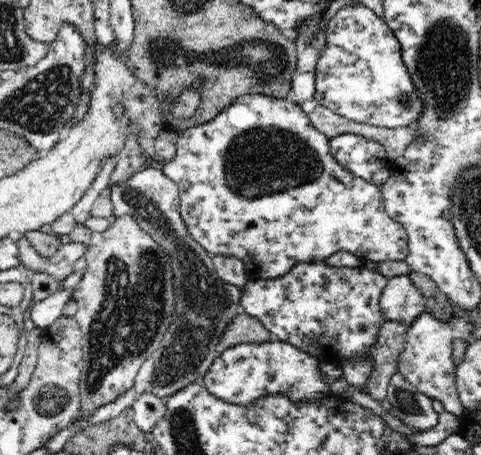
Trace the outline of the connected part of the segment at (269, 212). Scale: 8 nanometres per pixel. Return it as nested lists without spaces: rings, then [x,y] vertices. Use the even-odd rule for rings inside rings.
[[[264,94],[242,95],[236,97],[226,108],[223,108],[212,120],[198,126],[192,126],[177,134],[177,149],[172,160],[163,164],[164,174],[172,179],[179,188],[180,214],[188,227],[188,232],[195,242],[214,255],[236,257],[242,259],[248,278],[276,279],[288,275],[298,263],[324,261],[327,257],[342,250],[360,257],[363,261],[374,263],[384,261],[404,261],[408,256],[408,240],[405,228],[385,211],[383,196],[378,185],[360,178],[344,168],[332,156],[329,138],[312,126],[309,116],[302,107],[289,98],[278,99]]]

